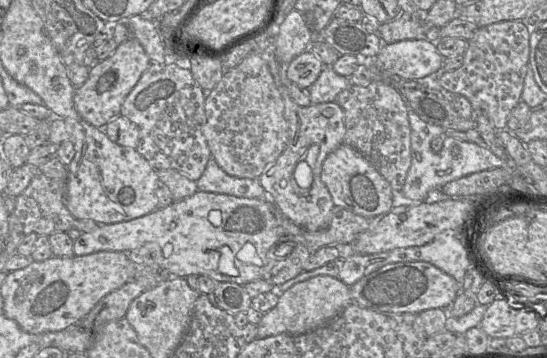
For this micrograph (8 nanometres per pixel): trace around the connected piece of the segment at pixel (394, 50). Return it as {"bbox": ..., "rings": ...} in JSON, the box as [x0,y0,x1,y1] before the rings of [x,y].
{"bbox":[375,39,443,80],"rings":[[[422,39],[383,43],[375,60],[388,73],[405,80],[434,78],[442,71],[443,56],[434,42]]]}

